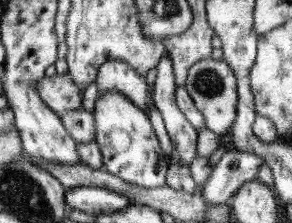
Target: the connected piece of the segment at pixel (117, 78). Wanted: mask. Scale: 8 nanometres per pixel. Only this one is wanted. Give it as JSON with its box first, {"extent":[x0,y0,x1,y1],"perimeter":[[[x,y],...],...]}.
{"extent":[97,58,155,113],"perimeter":[[[110,58],[98,70],[97,96],[102,96],[106,91],[123,94],[140,110],[147,113],[149,106],[155,106],[154,96],[148,93],[148,80],[140,76],[136,69],[128,65],[125,60]]]}

